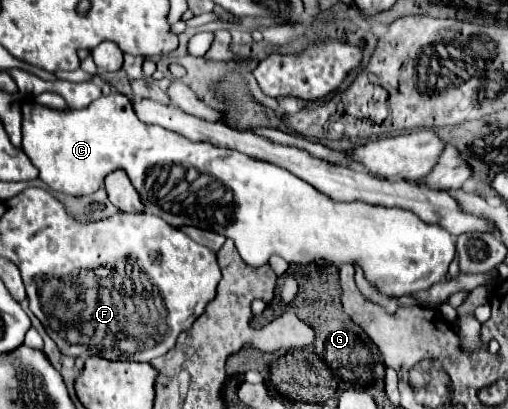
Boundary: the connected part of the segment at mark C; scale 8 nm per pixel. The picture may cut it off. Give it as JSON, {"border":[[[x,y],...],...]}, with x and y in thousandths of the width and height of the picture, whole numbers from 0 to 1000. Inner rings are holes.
{"border":[[[230,222],[211,237],[195,237],[167,267],[100,267],[45,247],[41,281],[41,364],[77,413],[77,438],[100,462],[144,482],[179,477],[203,457],[215,423],[242,413],[278,477],[285,516],[325,535],[341,555],[384,550],[459,584],[486,648],[522,648],[533,623],[553,623],[569,643],[616,643],[624,653],[683,643],[711,658],[719,682],[754,721],[793,726],[841,711],[856,692],[872,687],[888,638],[896,633],[896,589],[888,570],[860,545],[837,545],[817,521],[781,506],[766,511],[719,491],[659,491],[557,408],[494,389],[459,364],[431,364],[411,350],[372,345],[317,306],[289,306],[266,281],[258,247]]]}

